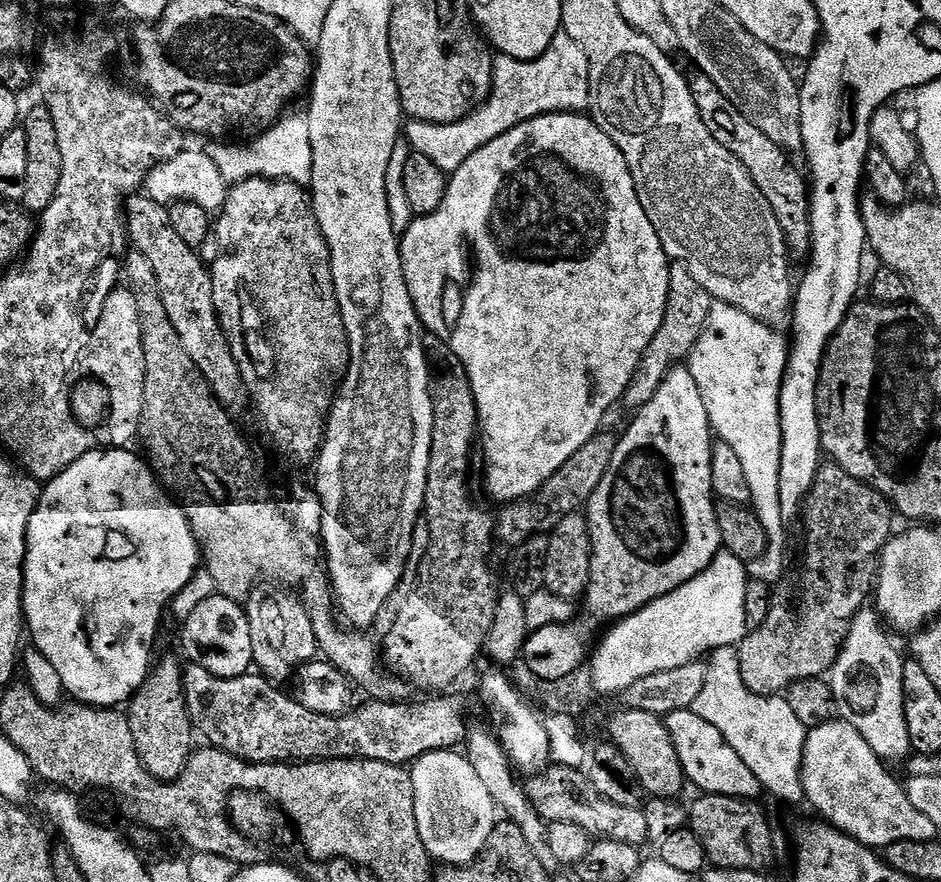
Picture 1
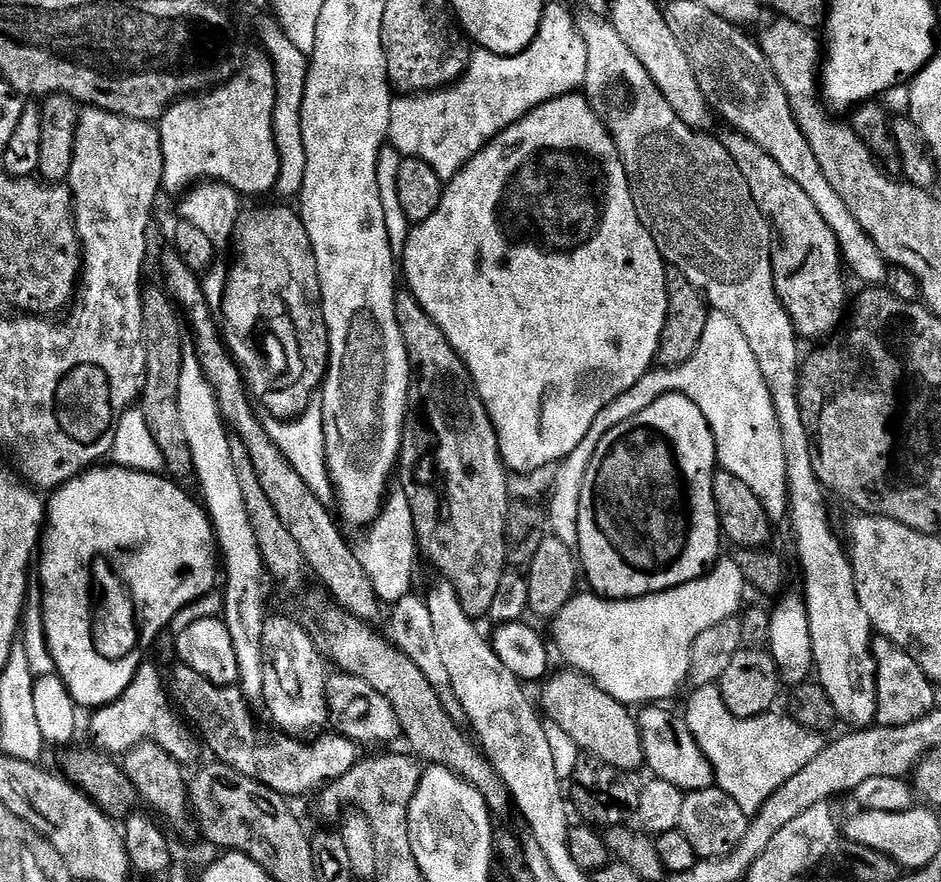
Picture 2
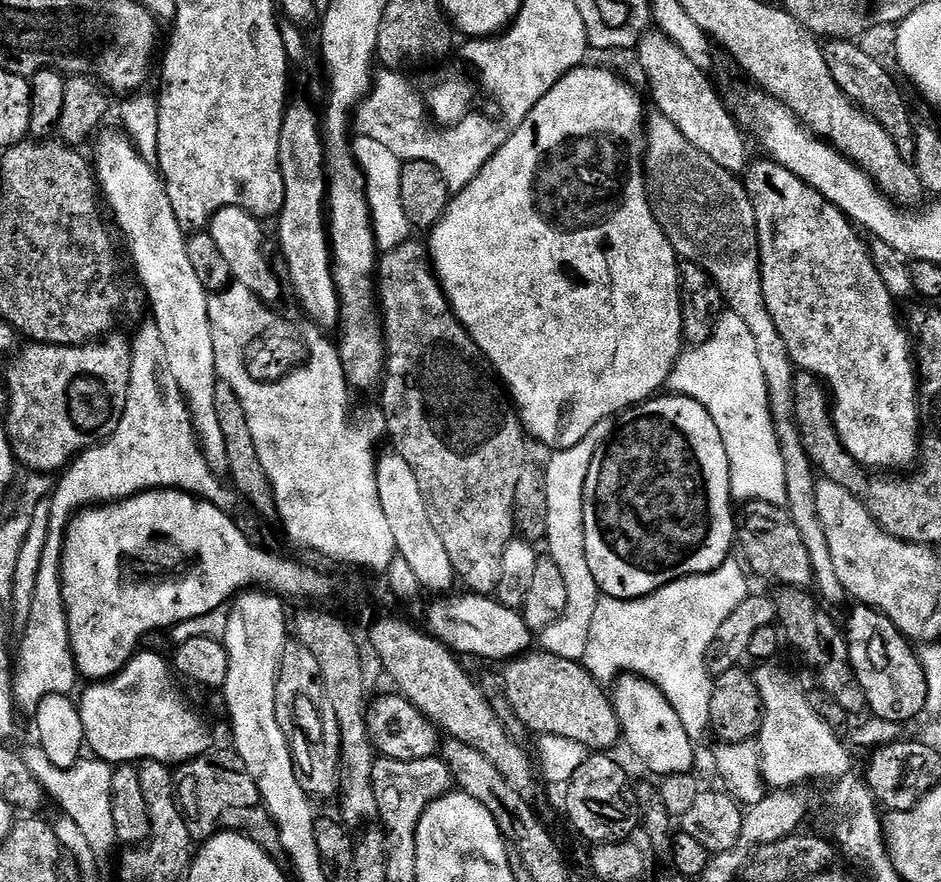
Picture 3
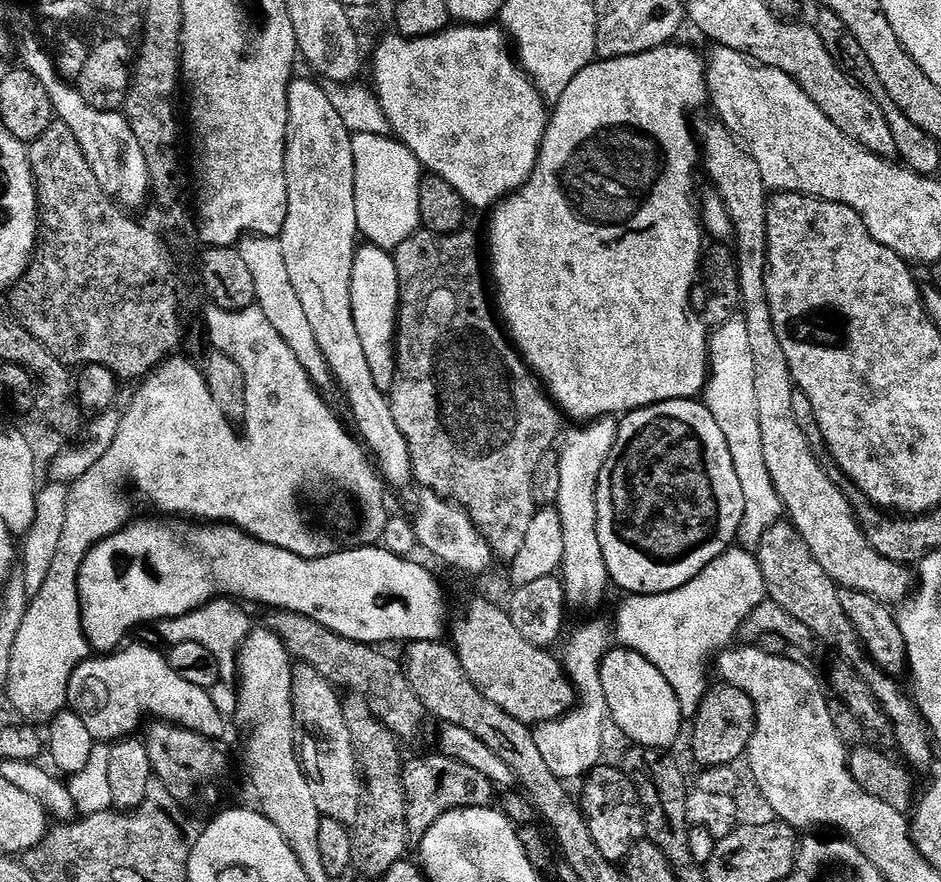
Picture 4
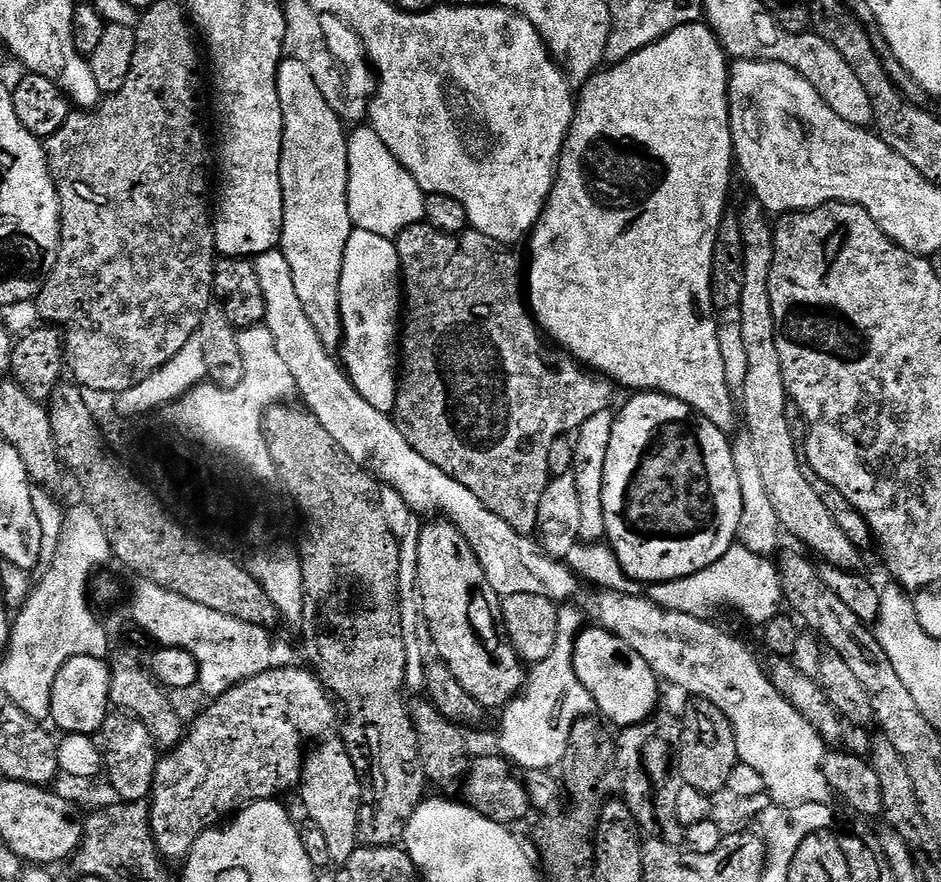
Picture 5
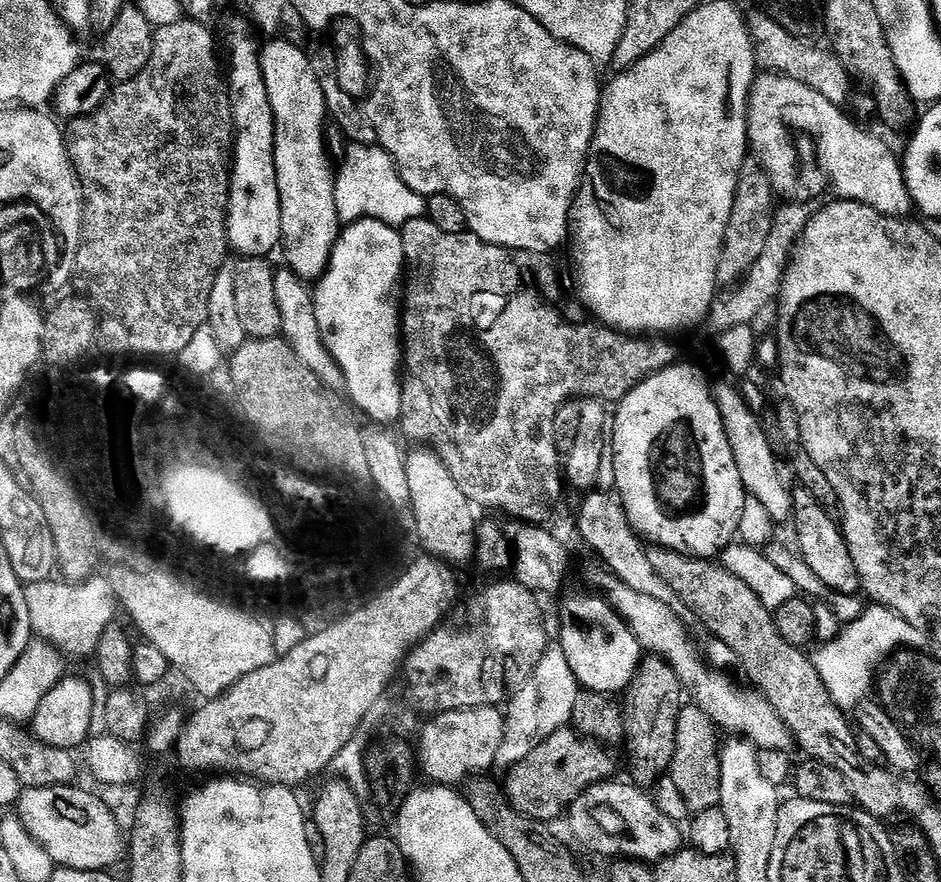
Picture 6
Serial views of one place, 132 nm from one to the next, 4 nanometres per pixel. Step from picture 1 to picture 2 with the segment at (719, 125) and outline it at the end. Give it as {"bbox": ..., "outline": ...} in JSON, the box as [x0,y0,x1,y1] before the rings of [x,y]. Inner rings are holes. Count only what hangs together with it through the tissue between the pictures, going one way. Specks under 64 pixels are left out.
{"bbox":[722,130,848,338],"outline":[[[728,130],[728,133],[722,136],[722,143],[747,178],[756,199],[756,205],[764,211],[773,229],[778,233],[778,247],[772,257],[772,269],[776,275],[776,291],[780,293],[791,323],[797,333],[804,338],[805,336],[830,335],[839,326],[840,319],[844,316],[844,303],[848,300],[848,288],[844,285],[846,265],[841,257],[839,240],[834,230],[827,225],[826,219],[822,218],[822,214],[818,212],[818,208],[810,200],[806,191],[787,176],[779,162],[766,149],[760,148],[759,144],[750,137],[741,135],[736,130]]]}

